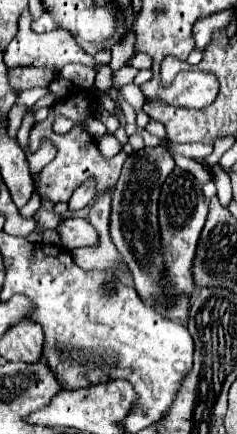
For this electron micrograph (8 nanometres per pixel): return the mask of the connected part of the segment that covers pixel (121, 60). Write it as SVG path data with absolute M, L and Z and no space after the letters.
M127 34L123 42L119 42L119 44L115 44L111 48L111 54L113 54L111 64L109 64L111 70L119 70L119 68L123 68L127 64L127 58L133 54L133 42L135 42L133 34Z

